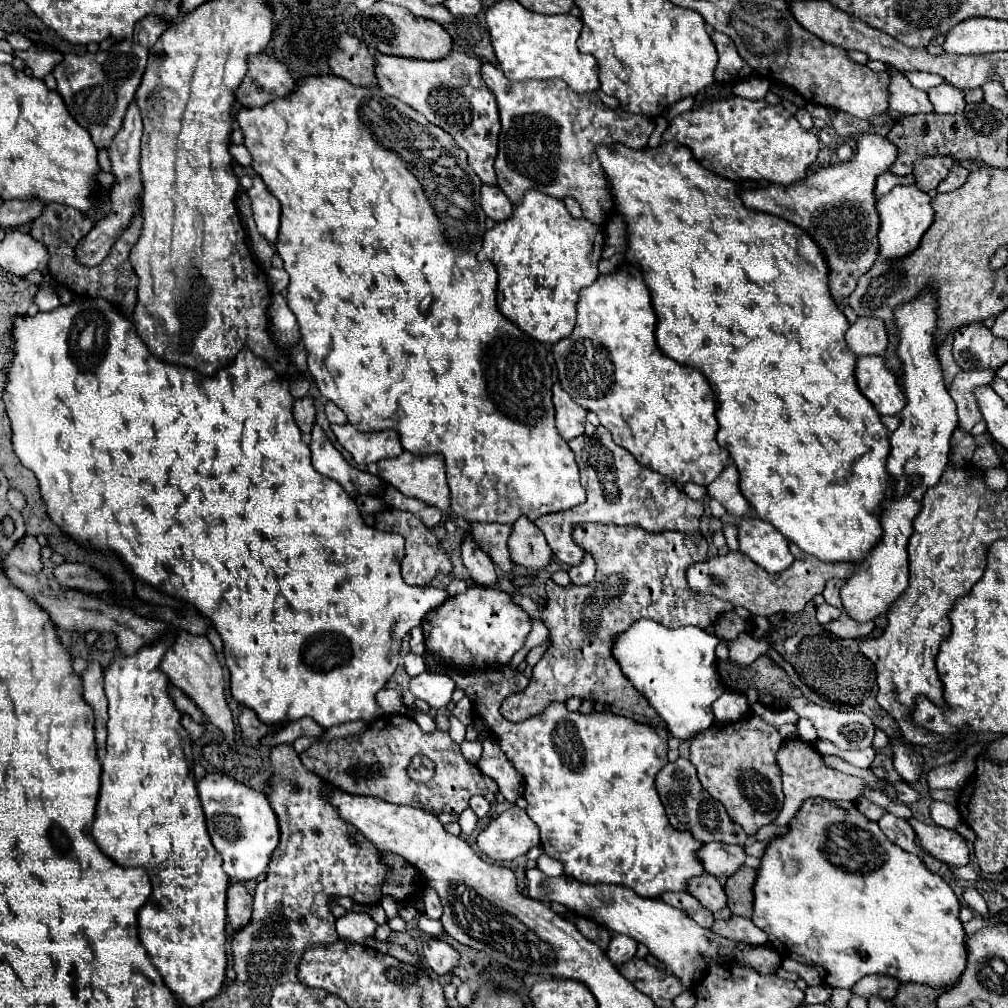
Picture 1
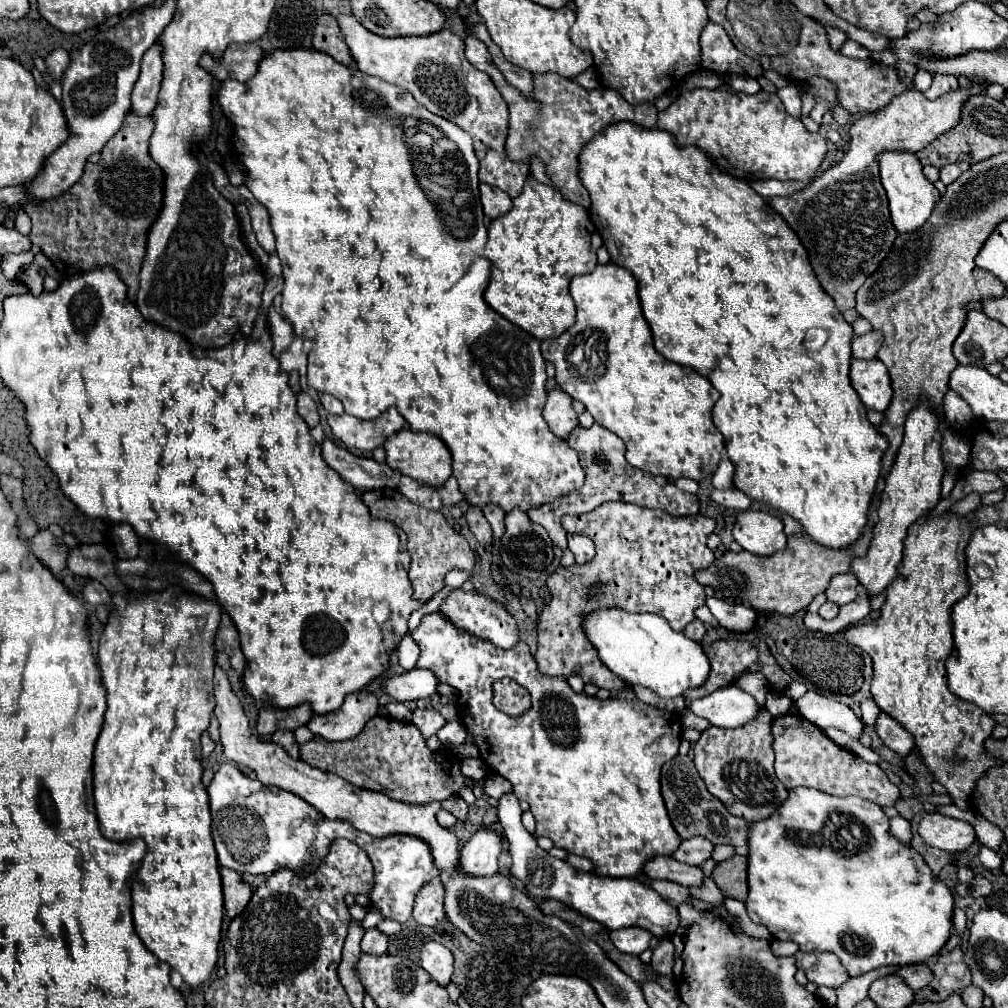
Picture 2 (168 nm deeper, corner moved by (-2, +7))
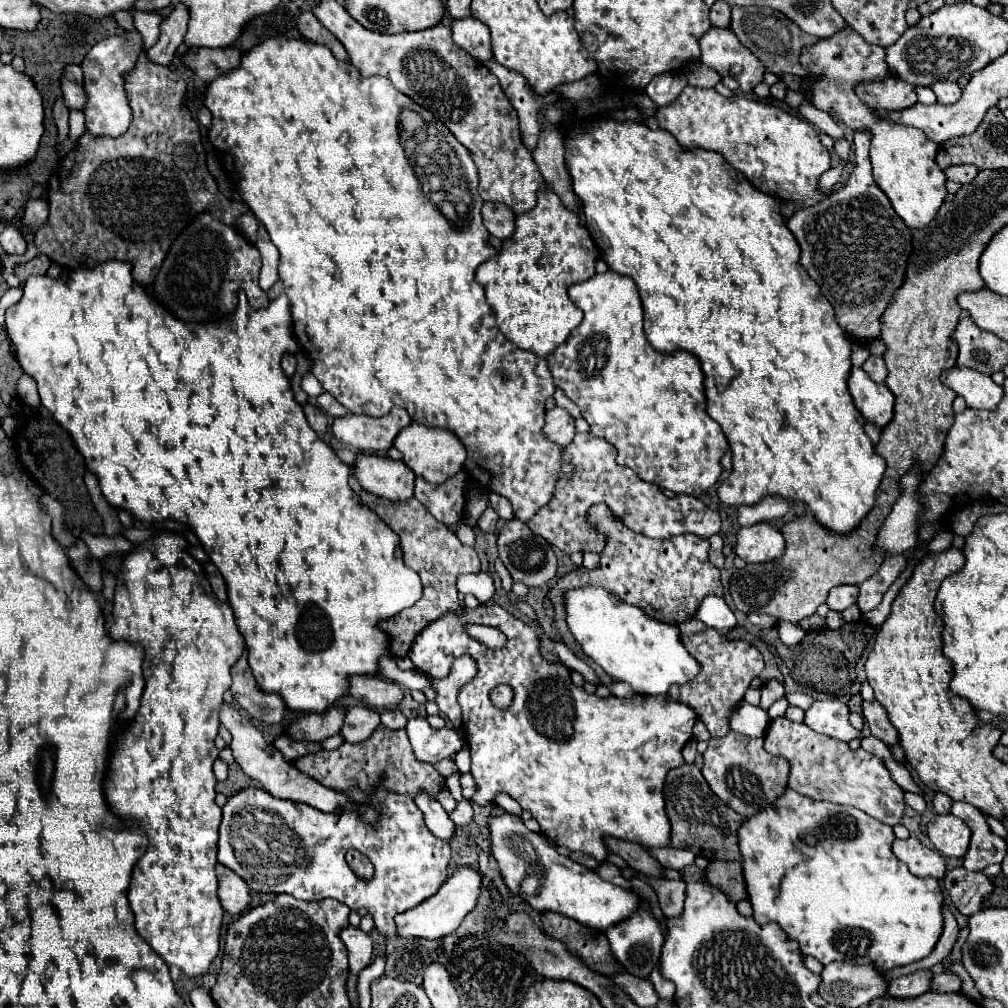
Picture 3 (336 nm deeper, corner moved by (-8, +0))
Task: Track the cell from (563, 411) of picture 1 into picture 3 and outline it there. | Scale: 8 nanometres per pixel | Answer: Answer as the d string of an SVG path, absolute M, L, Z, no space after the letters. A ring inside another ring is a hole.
M554 407L546 413L546 423L542 427L542 433L556 445L566 447L574 439L574 419L570 413L562 407Z

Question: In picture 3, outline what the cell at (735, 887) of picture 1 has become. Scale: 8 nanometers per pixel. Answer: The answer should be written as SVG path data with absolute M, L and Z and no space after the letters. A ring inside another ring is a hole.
M710 861L706 867L706 879L716 889L722 889L732 903L748 899L740 861Z

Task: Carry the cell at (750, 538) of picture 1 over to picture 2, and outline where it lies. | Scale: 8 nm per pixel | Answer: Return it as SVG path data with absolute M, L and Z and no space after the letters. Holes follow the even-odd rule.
M760 510L738 512L732 536L744 550L756 556L770 556L786 548L782 520Z

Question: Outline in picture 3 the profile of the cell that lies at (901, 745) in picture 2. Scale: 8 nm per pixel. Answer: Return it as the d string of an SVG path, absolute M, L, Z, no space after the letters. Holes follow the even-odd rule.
M862 701L862 715L872 731L874 737L878 737L880 741L884 741L886 745L894 745L898 743L898 737L896 737L896 729L890 725L888 717L886 717L886 711L880 703L866 703Z

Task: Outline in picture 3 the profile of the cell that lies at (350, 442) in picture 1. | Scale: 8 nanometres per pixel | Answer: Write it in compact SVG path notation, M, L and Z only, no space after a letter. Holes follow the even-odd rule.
M396 407L384 417L368 417L368 415L344 415L338 417L332 425L334 437L346 445L358 447L362 451L378 453L388 451L394 443L398 431L410 425L410 415Z

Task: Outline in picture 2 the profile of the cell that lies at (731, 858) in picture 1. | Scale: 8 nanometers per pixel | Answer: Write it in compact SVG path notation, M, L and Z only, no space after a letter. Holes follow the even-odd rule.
M690 838L680 844L680 848L672 854L672 858L690 866L700 866L712 858L712 850L714 844L706 842L706 838Z

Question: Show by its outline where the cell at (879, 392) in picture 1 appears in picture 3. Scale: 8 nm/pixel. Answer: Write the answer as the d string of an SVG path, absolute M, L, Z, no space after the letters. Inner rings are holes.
M854 367L848 377L848 389L862 417L882 429L894 415L894 395L886 385L874 383L864 369Z

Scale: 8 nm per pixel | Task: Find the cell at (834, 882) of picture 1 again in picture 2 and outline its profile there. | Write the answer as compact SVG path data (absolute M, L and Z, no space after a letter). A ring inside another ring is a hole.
M792 788L788 794L788 800L782 802L782 806L766 820L750 824L750 834L748 834L748 886L750 894L746 900L746 910L752 922L764 924L770 934L778 940L792 940L800 946L802 952L832 952L840 958L842 966L850 976L860 976L864 972L870 972L880 966L908 966L908 964L924 964L932 956L938 956L952 936L952 916L954 916L954 896L950 888L938 880L930 866L924 862L924 858L910 846L898 842L890 834L890 820L882 812L882 808L874 802L862 800L858 796L846 796L846 798L836 798L830 794L824 794L814 788Z

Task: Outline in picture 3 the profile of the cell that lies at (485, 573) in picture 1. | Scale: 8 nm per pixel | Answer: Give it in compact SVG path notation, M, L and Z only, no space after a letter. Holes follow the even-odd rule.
M486 507L486 511L482 513L482 517L480 517L480 521L478 521L478 527L480 527L482 531L486 531L486 533L494 533L498 521L500 521L498 513L496 513L492 507Z

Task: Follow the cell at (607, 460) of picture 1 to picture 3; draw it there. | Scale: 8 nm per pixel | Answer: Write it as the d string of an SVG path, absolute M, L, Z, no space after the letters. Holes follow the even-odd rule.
M578 433L574 441L562 449L562 461L574 465L574 471L556 481L552 501L536 511L528 521L528 527L568 555L574 551L604 551L605 537L588 523L588 509L598 503L608 505L614 517L618 517L628 529L652 539L666 539L668 535L678 533L710 539L720 531L718 513L708 509L698 497L666 497L656 485L640 479L632 469L618 465L616 449L592 433Z

